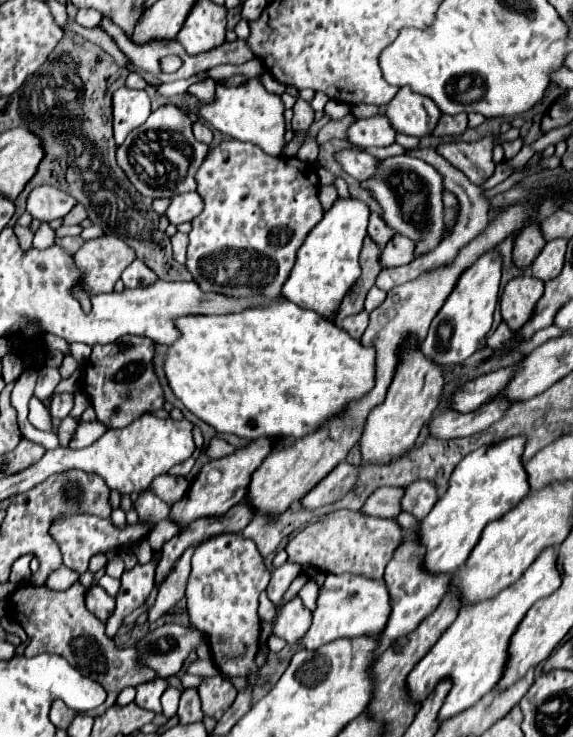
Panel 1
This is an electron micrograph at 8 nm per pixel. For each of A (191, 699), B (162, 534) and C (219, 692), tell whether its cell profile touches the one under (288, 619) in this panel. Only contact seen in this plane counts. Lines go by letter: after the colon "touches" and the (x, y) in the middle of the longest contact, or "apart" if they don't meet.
A: apart
B: apart
C: apart

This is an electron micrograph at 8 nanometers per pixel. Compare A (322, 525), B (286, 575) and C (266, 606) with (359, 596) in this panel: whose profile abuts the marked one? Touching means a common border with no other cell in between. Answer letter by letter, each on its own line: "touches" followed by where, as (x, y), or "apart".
A: touches (355, 573)
B: apart
C: apart

